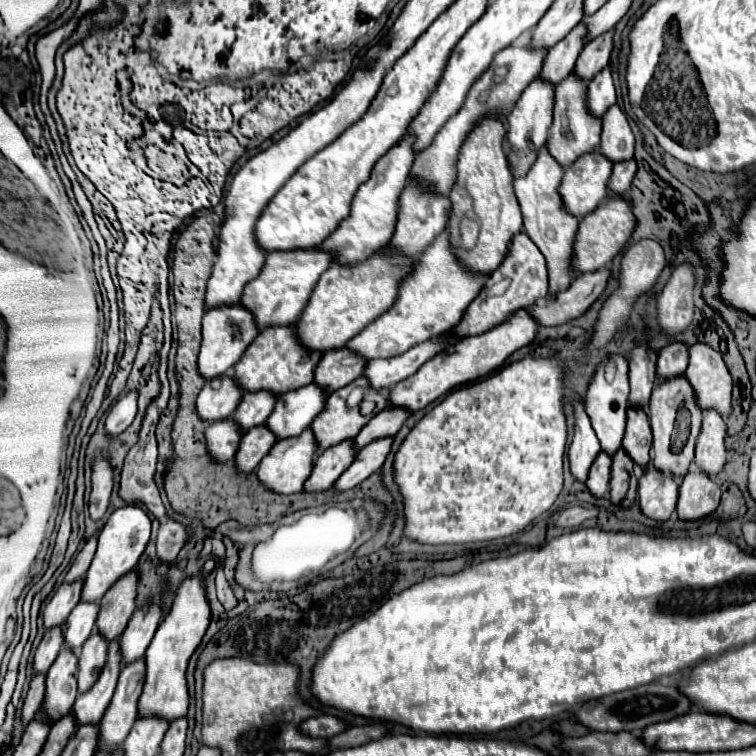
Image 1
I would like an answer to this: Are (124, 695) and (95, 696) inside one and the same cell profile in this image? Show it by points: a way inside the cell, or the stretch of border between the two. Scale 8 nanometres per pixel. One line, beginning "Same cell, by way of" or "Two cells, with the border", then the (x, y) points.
Two cells, with the border (99, 724), (112, 700), (123, 664)

